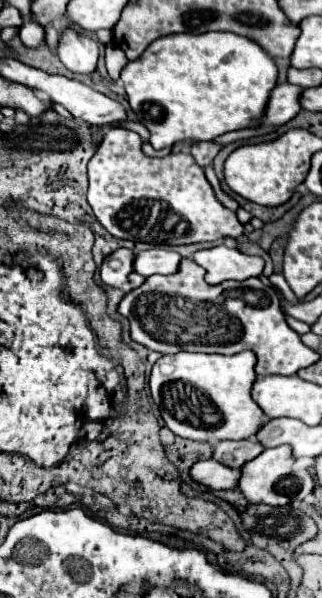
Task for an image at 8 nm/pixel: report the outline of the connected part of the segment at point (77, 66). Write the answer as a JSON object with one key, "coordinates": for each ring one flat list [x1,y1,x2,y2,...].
{"coordinates":[[67,26,59,36,57,54,71,72,91,74,97,66,99,42,83,32,77,32,73,26]]}

